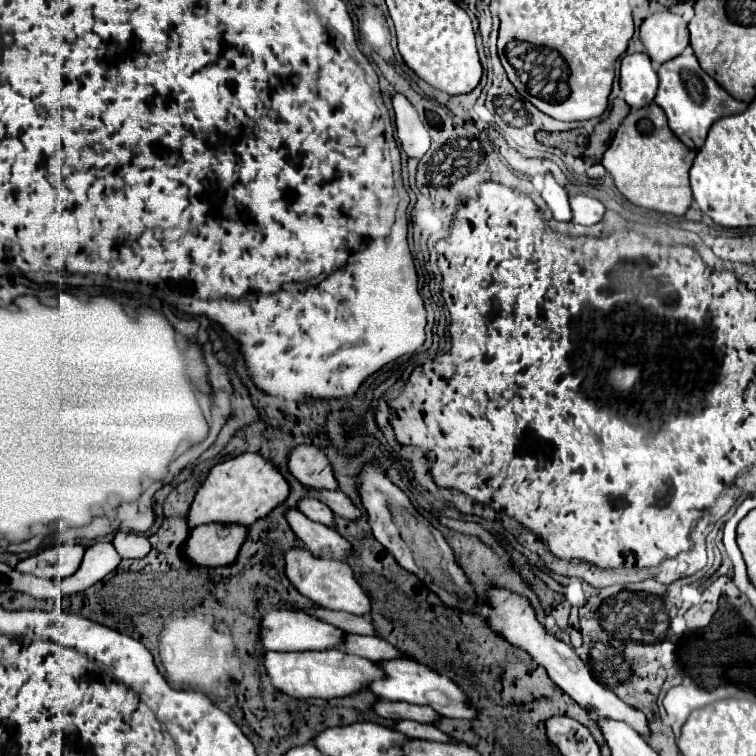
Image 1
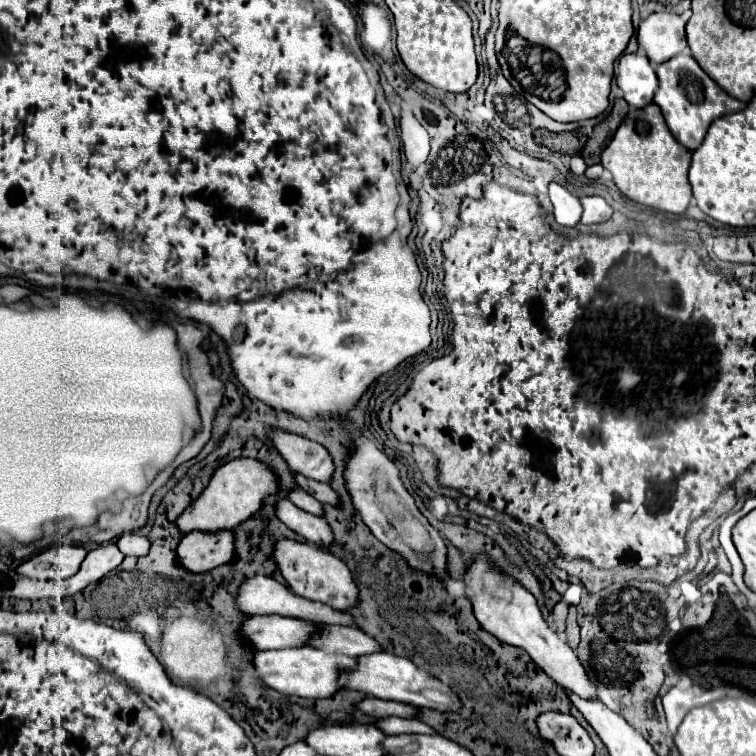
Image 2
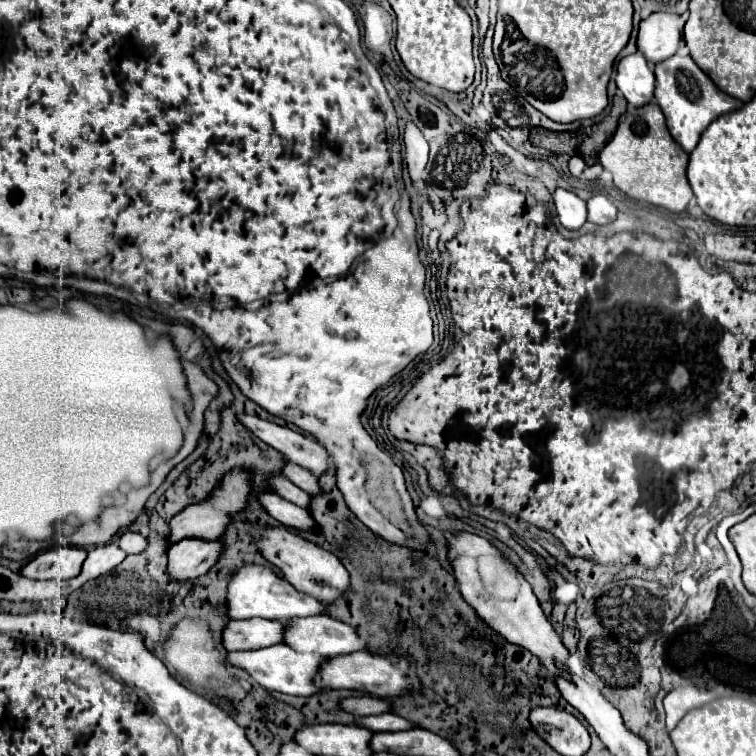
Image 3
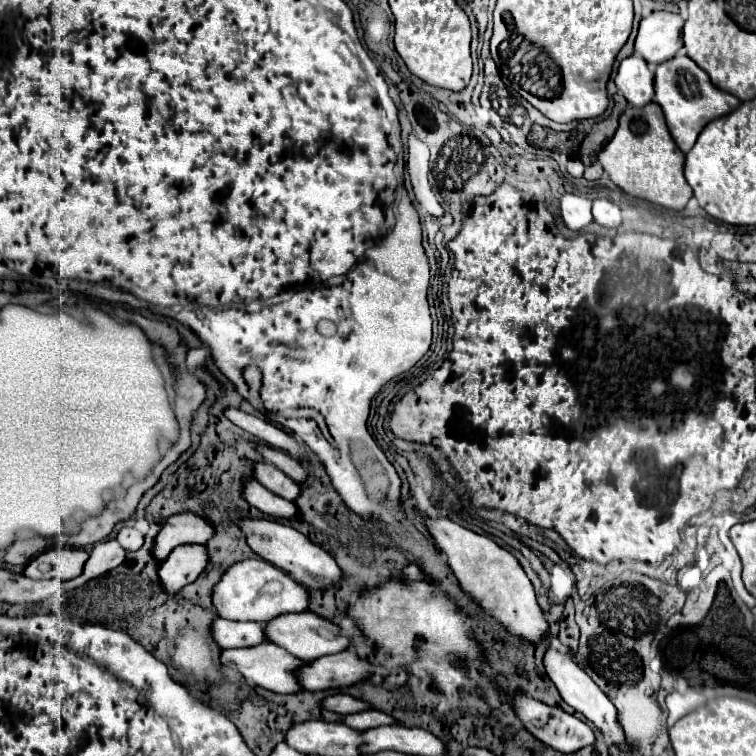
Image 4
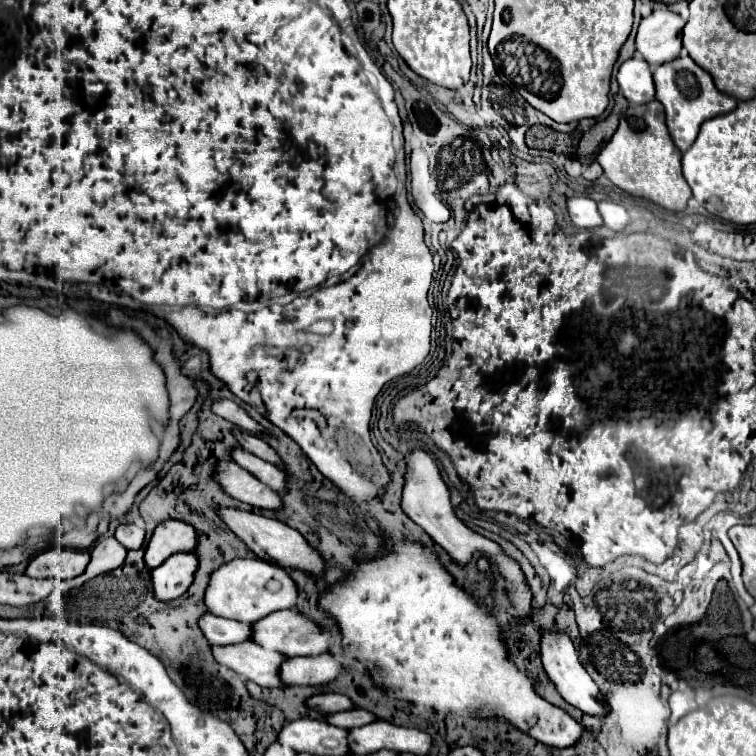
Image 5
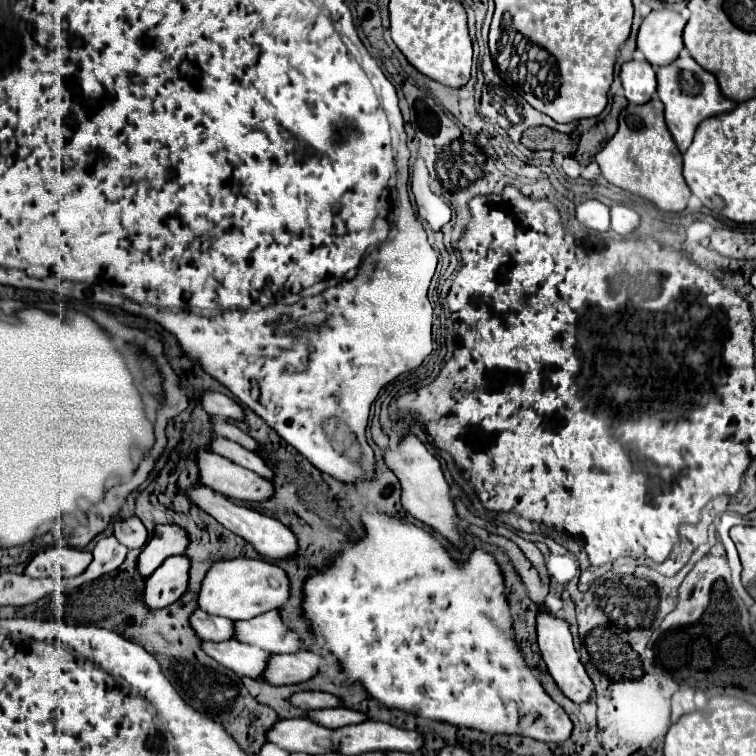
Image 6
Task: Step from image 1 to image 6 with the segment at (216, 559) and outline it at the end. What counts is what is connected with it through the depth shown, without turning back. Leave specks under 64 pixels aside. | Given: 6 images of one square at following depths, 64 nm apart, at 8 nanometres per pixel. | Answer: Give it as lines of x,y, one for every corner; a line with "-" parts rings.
186,556
168,558
146,580
144,598
142,598
144,604
150,610
158,610
176,602
188,586
188,568
190,568
190,562

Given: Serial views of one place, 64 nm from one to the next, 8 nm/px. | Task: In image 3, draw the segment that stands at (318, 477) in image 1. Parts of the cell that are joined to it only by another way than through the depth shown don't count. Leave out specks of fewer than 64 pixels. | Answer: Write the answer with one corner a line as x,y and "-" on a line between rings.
238,414
236,416
242,426
246,426
254,436
258,436
268,446
282,452
282,456
294,464
300,464
302,468
308,468
312,474
320,476
328,468
328,454
326,450
316,444
314,440
302,436
300,432
294,432
286,426
278,426
268,420
260,420
256,416

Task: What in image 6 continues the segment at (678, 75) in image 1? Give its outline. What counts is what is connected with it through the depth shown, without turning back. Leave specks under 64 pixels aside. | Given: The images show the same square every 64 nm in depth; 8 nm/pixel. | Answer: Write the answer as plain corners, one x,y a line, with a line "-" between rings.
686,48
680,52
680,56
672,64
662,66
656,76
658,76
658,96
666,106
666,124
680,152
688,150
688,146
692,144
694,132
702,120
722,112
730,112
736,106
732,100
728,100
720,92
714,74
706,72
700,64
696,64

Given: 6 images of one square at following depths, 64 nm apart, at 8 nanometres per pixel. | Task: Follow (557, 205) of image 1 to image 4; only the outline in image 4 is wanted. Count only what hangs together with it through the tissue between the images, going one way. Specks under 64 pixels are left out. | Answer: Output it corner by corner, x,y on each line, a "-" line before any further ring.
564,194
560,200
560,210
566,226
570,230
582,230
592,224
592,200
578,194

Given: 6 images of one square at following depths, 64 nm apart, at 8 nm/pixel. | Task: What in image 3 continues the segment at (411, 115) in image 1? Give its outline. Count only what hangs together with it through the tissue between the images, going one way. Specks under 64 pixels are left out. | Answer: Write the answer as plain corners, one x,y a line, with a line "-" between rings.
412,122
406,126
404,144
406,144
406,164
410,170
414,188
416,188
416,192
426,192
426,182
422,178
422,170
426,168
426,162
428,162
428,142

